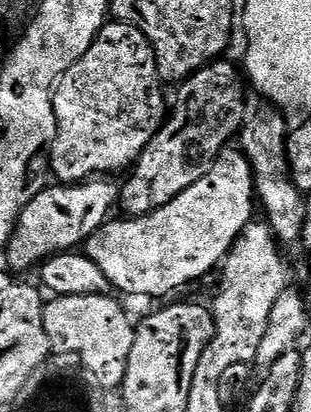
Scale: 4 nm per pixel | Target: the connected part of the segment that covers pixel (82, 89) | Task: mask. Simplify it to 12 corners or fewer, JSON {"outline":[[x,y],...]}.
{"outline":[[108,21],[55,88],[60,183],[127,172],[163,127],[151,41]]}

